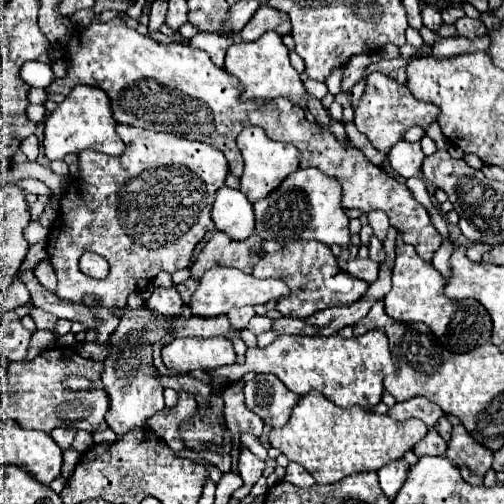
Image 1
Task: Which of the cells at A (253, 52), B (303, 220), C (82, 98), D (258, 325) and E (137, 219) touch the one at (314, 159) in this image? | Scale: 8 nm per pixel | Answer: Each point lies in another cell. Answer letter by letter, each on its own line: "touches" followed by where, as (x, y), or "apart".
A: touches (244, 89)
B: touches (333, 177)
C: touches (103, 91)
D: apart
E: touches (180, 137)

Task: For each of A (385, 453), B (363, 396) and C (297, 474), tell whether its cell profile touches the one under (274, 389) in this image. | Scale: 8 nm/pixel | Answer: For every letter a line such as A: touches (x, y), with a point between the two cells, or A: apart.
A: touches (289, 415)
B: touches (281, 381)
C: apart

